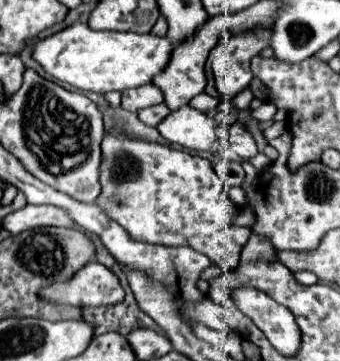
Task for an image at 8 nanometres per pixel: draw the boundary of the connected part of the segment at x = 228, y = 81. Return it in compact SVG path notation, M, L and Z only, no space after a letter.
M254 29L248 35L222 39L214 49L212 73L216 81L216 89L222 97L234 99L240 91L244 91L252 81L250 59L258 55L264 47L268 47L272 31Z

